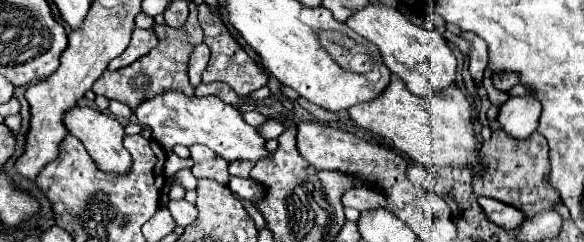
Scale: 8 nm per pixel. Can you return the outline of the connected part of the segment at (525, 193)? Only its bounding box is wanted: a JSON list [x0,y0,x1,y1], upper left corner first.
[472,130,560,216]

